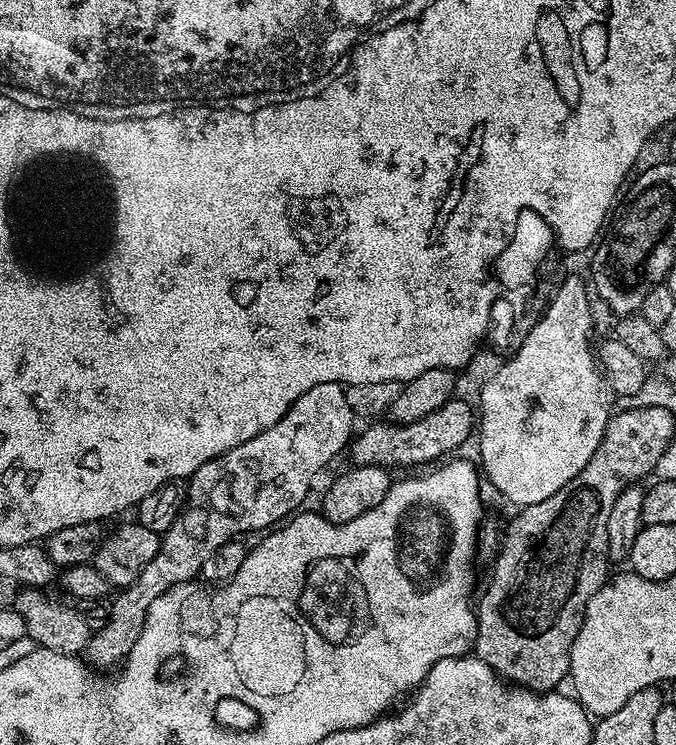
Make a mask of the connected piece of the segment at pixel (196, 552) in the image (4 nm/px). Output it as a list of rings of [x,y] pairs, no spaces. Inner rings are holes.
[[[322,382],[322,386],[310,386],[310,390],[306,390],[306,394],[302,394],[302,398],[298,398],[298,402],[294,402],[294,406],[290,406],[290,410],[286,410],[284,417],[274,422],[274,426],[250,438],[250,442],[242,442],[242,446],[226,450],[226,454],[206,462],[206,466],[198,466],[196,473],[187,481],[188,492],[186,488],[186,499],[176,521],[160,537],[160,549],[157,554],[138,574],[136,583],[115,593],[116,601],[108,612],[108,624],[98,628],[92,639],[88,641],[86,660],[89,665],[97,669],[108,668],[111,664],[119,665],[124,657],[130,654],[134,642],[138,642],[138,634],[142,634],[144,619],[154,598],[166,594],[166,590],[174,586],[195,581],[201,575],[204,564],[207,564],[224,543],[243,537],[243,532],[263,533],[289,519],[303,505],[300,503],[307,498],[308,491],[312,488],[312,479],[344,447],[345,451],[353,439],[354,417],[346,402],[344,389],[345,385],[334,382]]]

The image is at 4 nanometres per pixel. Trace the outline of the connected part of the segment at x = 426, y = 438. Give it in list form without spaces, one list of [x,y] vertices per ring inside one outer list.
[[[454,398],[453,400],[451,400],[450,402],[446,402],[446,406],[438,406],[438,410],[434,410],[434,414],[426,414],[426,418],[418,418],[418,422],[410,422],[409,424],[397,424],[395,422],[387,422],[388,424],[380,424],[380,423],[384,423],[384,422],[372,422],[372,423],[369,423],[369,424],[372,424],[369,426],[368,429],[365,430],[364,433],[361,434],[360,436],[360,433],[359,435],[357,435],[355,437],[355,440],[354,440],[354,443],[351,445],[351,448],[350,448],[350,453],[352,452],[352,461],[351,463],[353,465],[357,465],[357,464],[365,464],[366,466],[378,466],[379,468],[387,468],[389,470],[395,470],[395,468],[408,468],[408,469],[404,469],[404,470],[412,470],[412,469],[415,469],[415,468],[412,468],[415,466],[415,464],[424,464],[424,465],[420,465],[420,466],[428,466],[428,465],[431,465],[433,462],[436,462],[436,461],[439,461],[441,458],[444,458],[444,457],[447,457],[449,454],[452,454],[452,453],[448,453],[447,452],[452,452],[455,450],[455,448],[460,448],[463,446],[464,443],[467,442],[468,439],[471,438],[472,436],[472,439],[473,439],[473,436],[474,436],[474,408],[473,408],[473,405],[472,405],[472,408],[470,405],[467,404],[466,401],[464,400],[460,400],[461,398]]]

